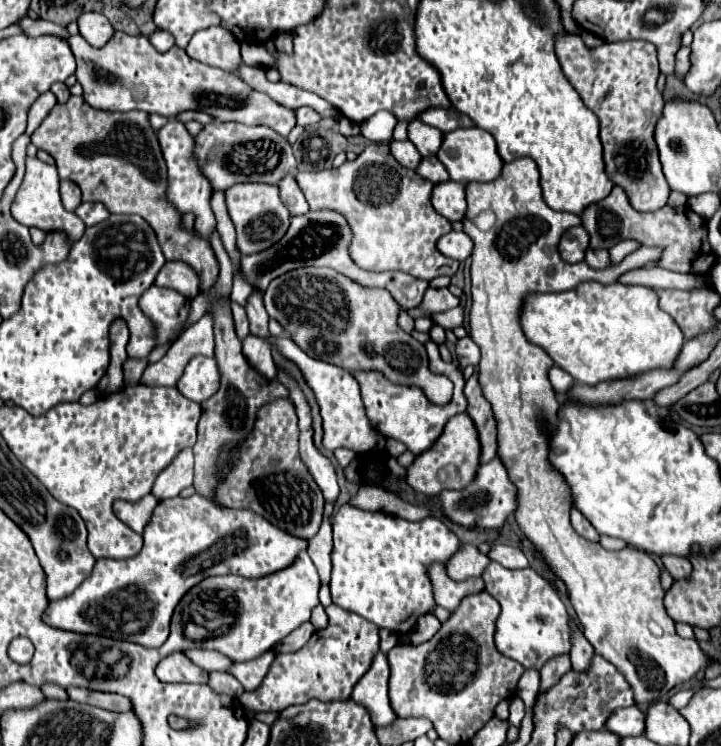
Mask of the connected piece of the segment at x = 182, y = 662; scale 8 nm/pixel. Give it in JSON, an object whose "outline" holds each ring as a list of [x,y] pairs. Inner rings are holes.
{"outline":[[[172,653],[158,663],[162,683],[208,683],[210,673],[194,665],[184,653]]]}

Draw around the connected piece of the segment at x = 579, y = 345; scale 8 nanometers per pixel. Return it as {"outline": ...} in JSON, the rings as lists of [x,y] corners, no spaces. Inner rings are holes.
{"outline":[[[588,281],[564,293],[528,293],[522,303],[520,325],[530,343],[540,345],[560,369],[570,373],[574,381],[582,385],[596,385],[600,381],[630,377],[652,369],[670,369],[684,343],[680,327],[660,309],[656,291],[642,285],[602,285]]]}

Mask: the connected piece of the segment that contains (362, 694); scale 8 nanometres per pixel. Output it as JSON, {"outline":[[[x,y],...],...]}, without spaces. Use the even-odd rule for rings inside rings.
{"outline":[[[378,651],[378,655],[372,661],[372,667],[364,677],[356,683],[356,689],[352,691],[352,699],[360,703],[374,725],[390,725],[396,715],[392,713],[390,699],[388,699],[388,659],[386,653]]]}

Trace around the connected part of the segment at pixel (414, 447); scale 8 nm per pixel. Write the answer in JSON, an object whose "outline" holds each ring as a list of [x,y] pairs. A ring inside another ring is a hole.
{"outline":[[[432,339],[426,343],[426,351],[428,351],[428,359],[430,359],[430,371],[434,371],[438,375],[446,375],[450,381],[454,381],[452,401],[446,405],[432,405],[426,399],[426,395],[422,393],[422,389],[418,389],[414,385],[396,385],[396,383],[388,381],[380,371],[352,371],[354,379],[360,383],[362,401],[364,401],[366,417],[370,419],[370,425],[380,435],[402,441],[408,447],[408,451],[412,451],[414,455],[424,453],[424,449],[428,449],[428,445],[432,445],[432,441],[436,441],[436,437],[440,437],[448,417],[452,417],[456,413],[464,413],[466,405],[468,405],[466,397],[462,393],[462,389],[464,389],[462,371],[454,363],[442,361],[442,357],[438,353],[438,345]]]}

